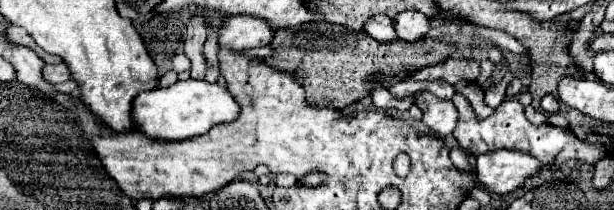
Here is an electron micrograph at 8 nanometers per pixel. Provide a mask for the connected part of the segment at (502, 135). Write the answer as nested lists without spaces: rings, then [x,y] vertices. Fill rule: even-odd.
[[[458,91],[454,93],[454,105],[456,105],[458,113],[460,113],[458,115],[458,125],[454,129],[454,137],[472,155],[490,153],[490,151],[498,151],[498,149],[516,149],[516,151],[524,151],[524,153],[530,153],[530,155],[538,157],[546,165],[546,163],[552,163],[554,157],[564,149],[564,146],[576,138],[572,132],[565,131],[560,127],[544,127],[544,125],[542,127],[534,127],[526,119],[524,107],[516,99],[502,101],[498,105],[498,109],[494,111],[494,115],[490,115],[484,121],[480,121],[474,115],[474,111],[470,107],[470,101]]]

